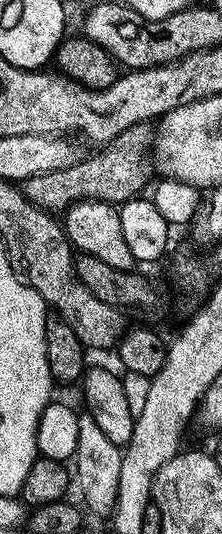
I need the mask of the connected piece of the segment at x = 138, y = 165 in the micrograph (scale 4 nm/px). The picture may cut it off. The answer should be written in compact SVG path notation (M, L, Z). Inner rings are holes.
M151 121L139 122L126 128L117 138L111 139L101 154L93 158L81 157L80 162L62 171L46 172L30 176L22 182L24 195L39 208L49 212L64 212L78 202L102 201L123 204L137 197L140 190L154 174L150 161L154 145L154 126ZM148 160L150 163L148 163Z

